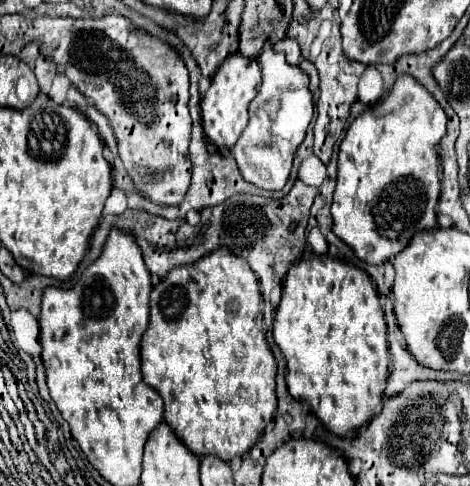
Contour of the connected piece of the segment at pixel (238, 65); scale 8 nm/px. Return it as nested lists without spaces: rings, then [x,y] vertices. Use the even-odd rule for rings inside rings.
[[[239,52],[225,58],[225,62],[215,72],[209,90],[205,92],[205,96],[201,100],[203,132],[213,146],[231,148],[239,140],[239,136],[249,120],[247,106],[255,98],[259,86],[261,86],[261,68],[255,58],[241,56]]]

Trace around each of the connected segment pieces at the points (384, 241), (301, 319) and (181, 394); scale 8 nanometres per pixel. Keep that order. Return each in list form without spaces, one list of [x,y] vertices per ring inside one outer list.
[[[401,74],[395,82],[395,86],[391,88],[391,92],[381,100],[377,102],[375,106],[371,106],[369,110],[365,110],[363,114],[359,114],[355,118],[355,122],[349,126],[341,146],[339,146],[339,160],[337,160],[337,186],[335,186],[335,194],[333,194],[333,204],[331,204],[331,216],[333,216],[333,232],[337,238],[341,238],[347,246],[351,246],[357,254],[357,258],[369,262],[369,264],[383,264],[387,262],[389,258],[397,256],[411,240],[411,236],[415,232],[421,232],[421,230],[433,230],[435,228],[435,220],[437,220],[437,212],[435,212],[435,206],[437,206],[437,200],[439,200],[439,152],[437,152],[437,146],[441,142],[441,138],[447,134],[447,116],[443,112],[443,108],[437,104],[437,100],[431,96],[431,92],[421,84],[417,82],[413,76],[409,74]]]
[[[331,256],[297,260],[283,282],[283,296],[273,318],[273,338],[287,362],[287,388],[295,400],[311,406],[327,430],[347,436],[369,422],[381,410],[387,368],[387,326],[379,304],[379,294],[367,272]]]
[[[217,248],[193,264],[175,266],[151,290],[151,316],[141,336],[139,354],[145,384],[155,388],[163,398],[165,422],[197,456],[213,454],[225,462],[233,456],[243,456],[255,446],[265,424],[275,414],[277,364],[263,332],[257,276],[229,248]]]

